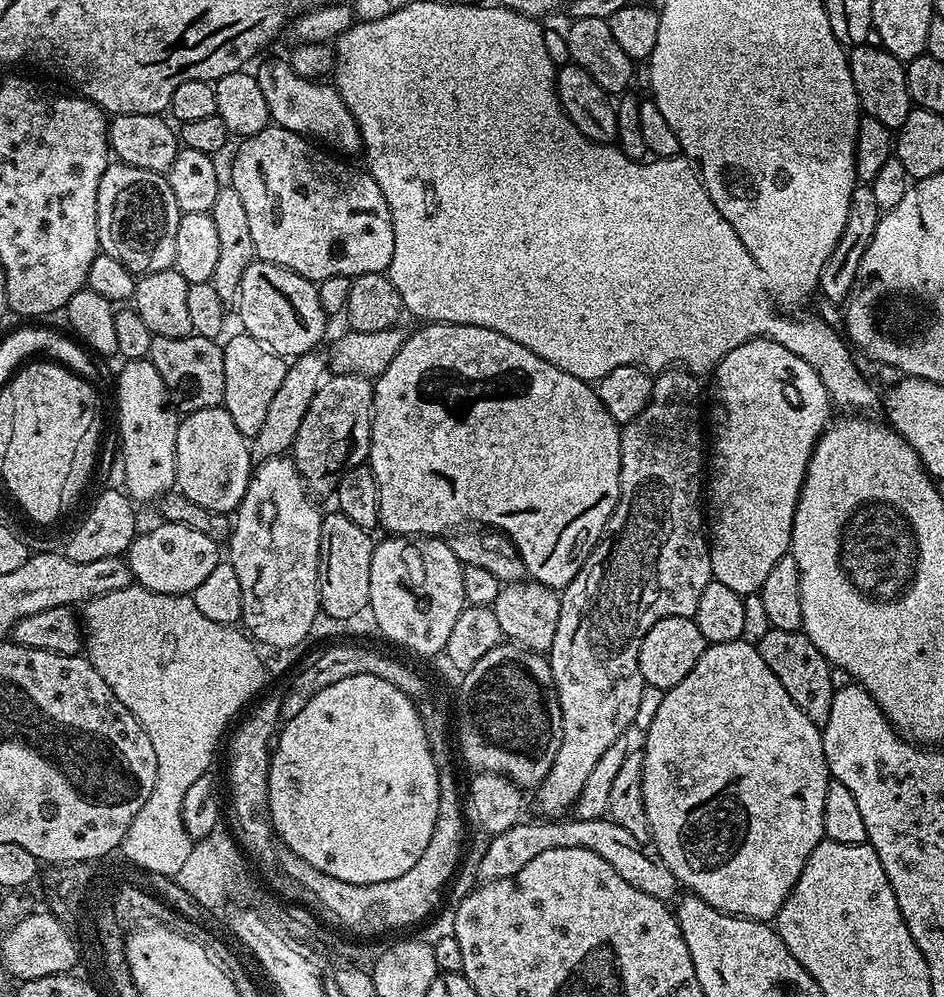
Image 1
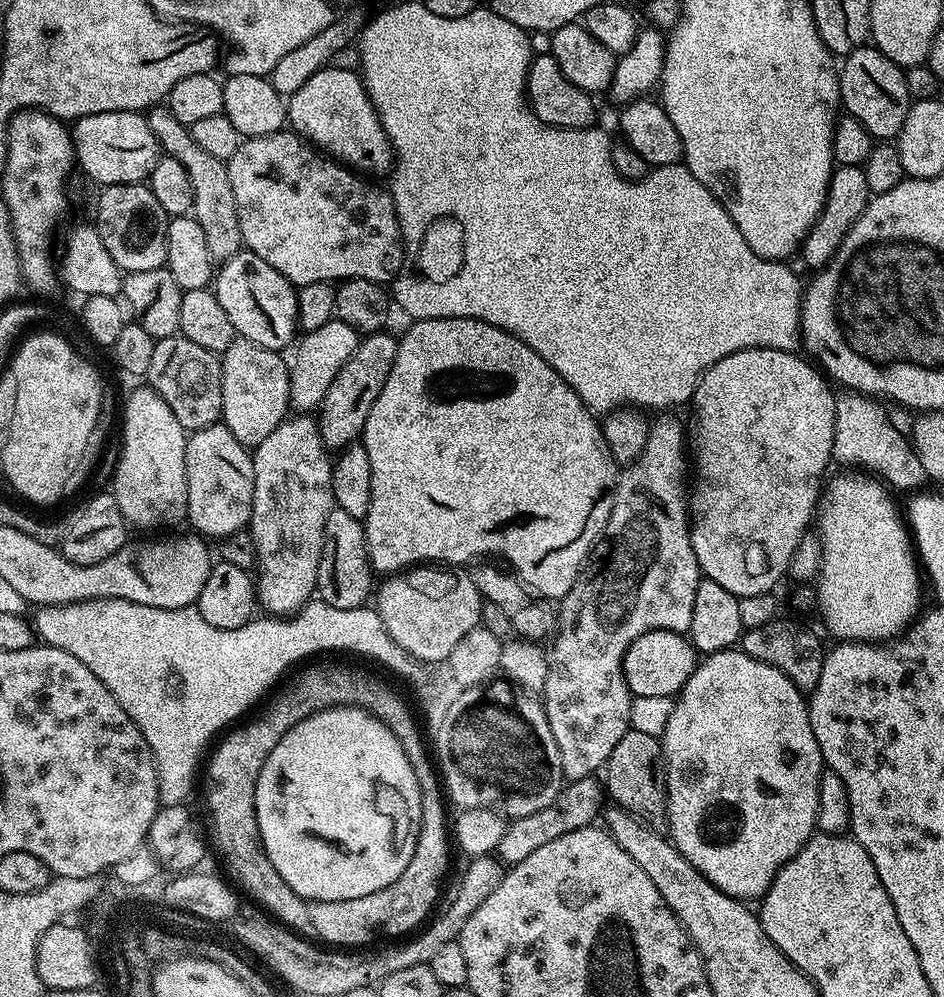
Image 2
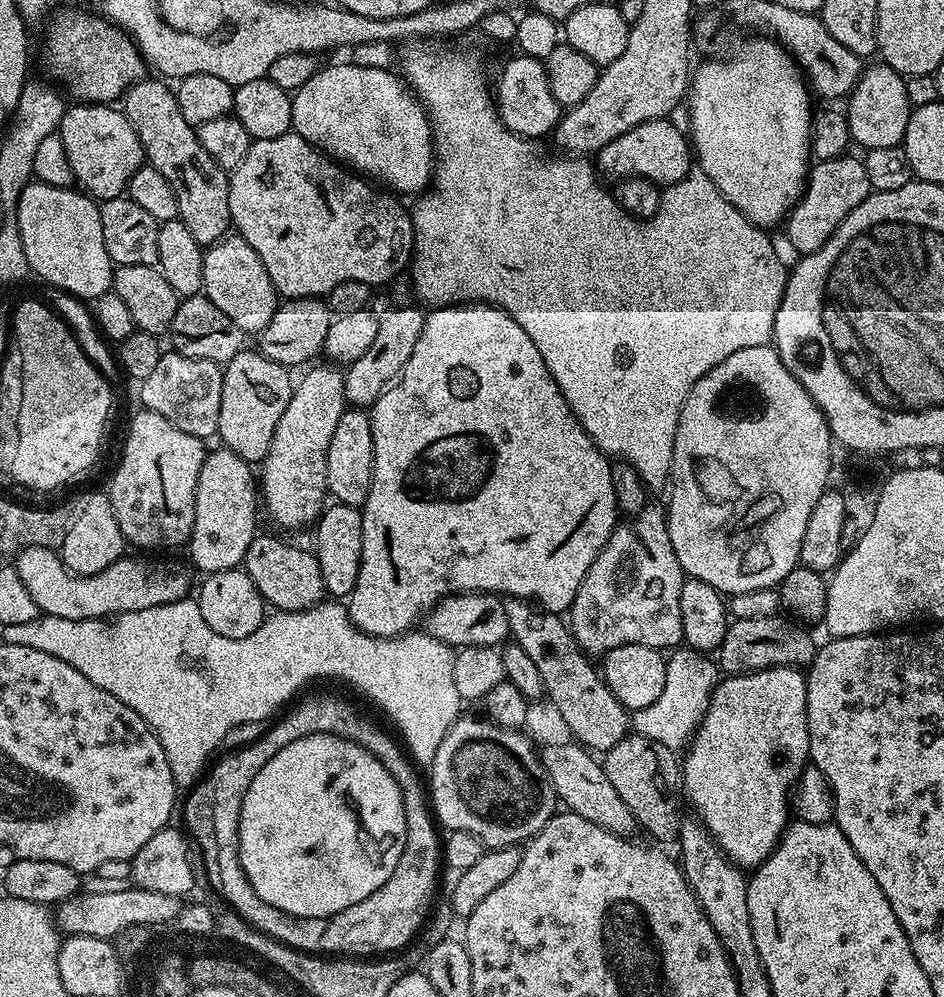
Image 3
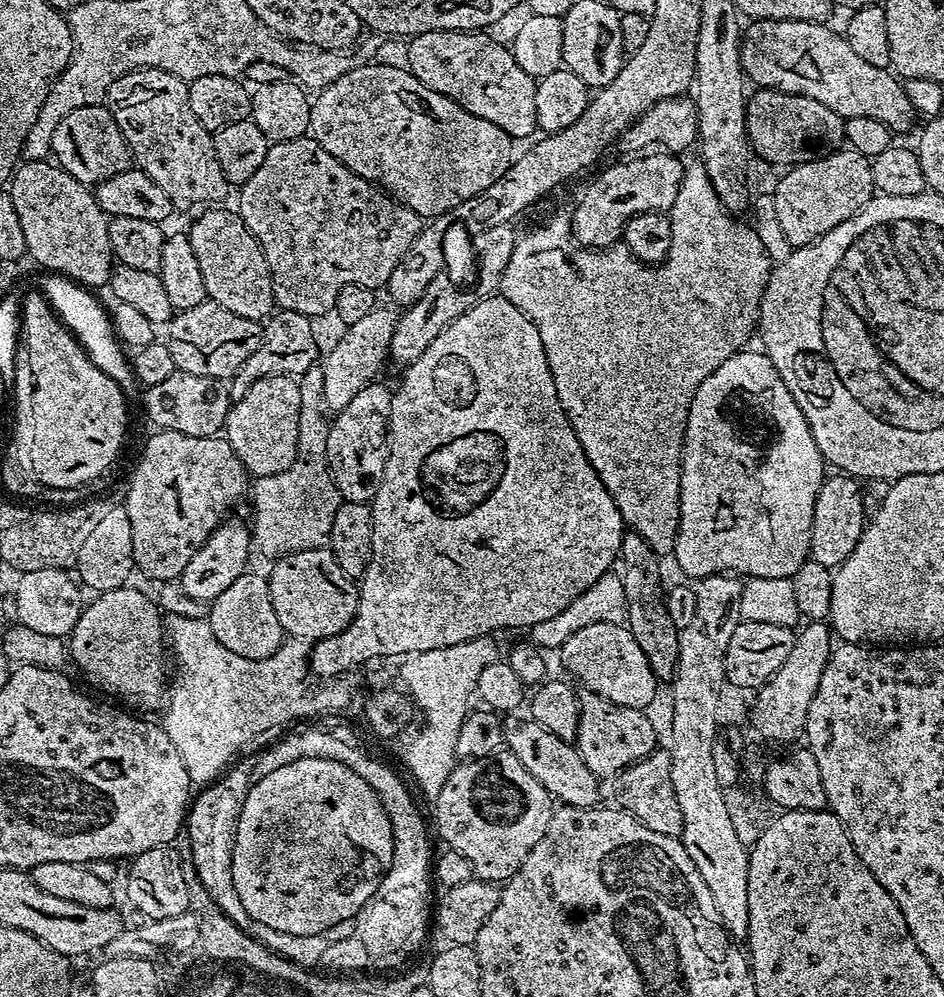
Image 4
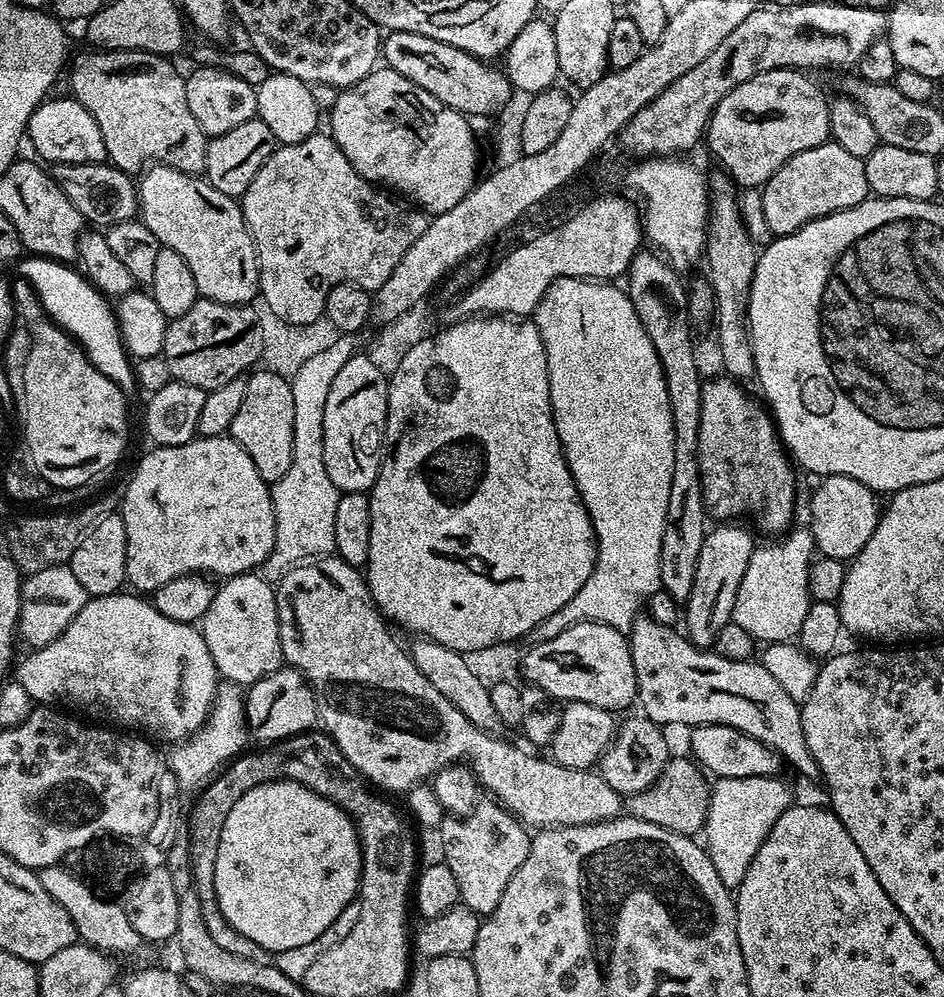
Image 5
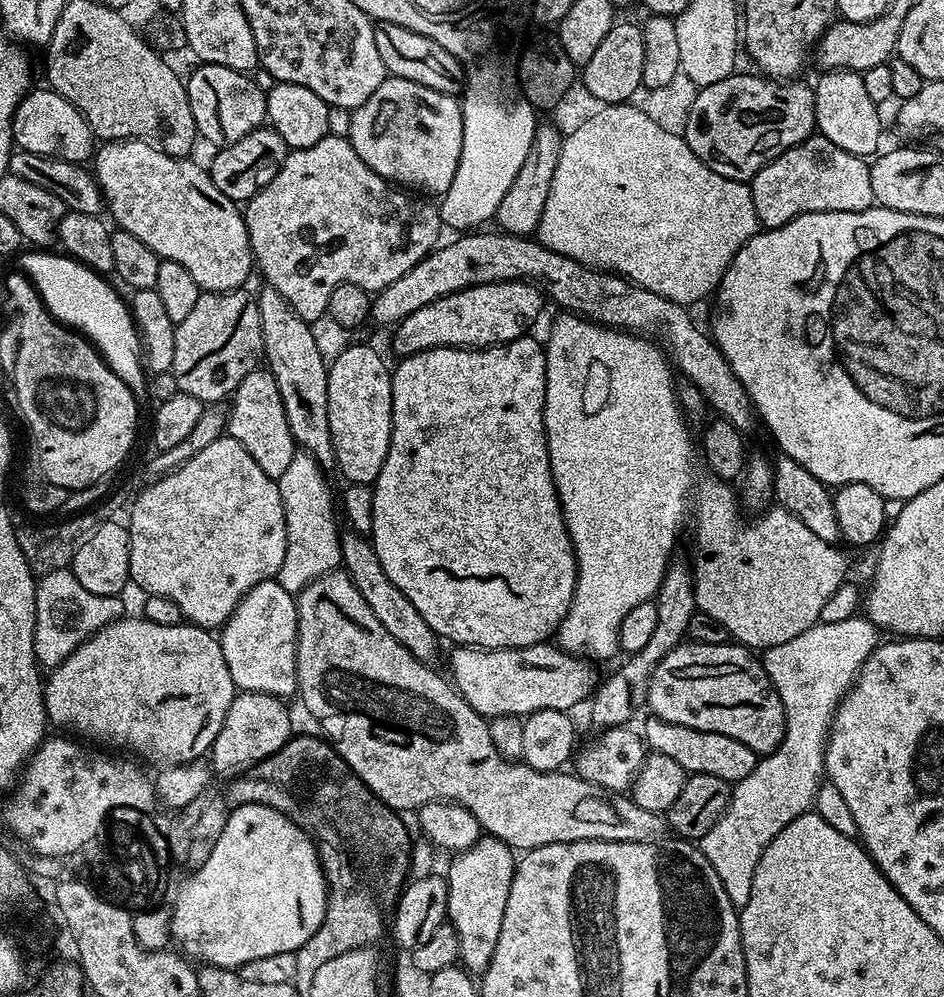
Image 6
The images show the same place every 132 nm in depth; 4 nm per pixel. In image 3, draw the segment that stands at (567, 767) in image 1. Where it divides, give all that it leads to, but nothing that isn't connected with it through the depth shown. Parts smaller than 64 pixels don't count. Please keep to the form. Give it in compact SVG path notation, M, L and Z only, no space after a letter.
M649 502L637 516L617 523L582 586L578 586L570 609L573 638L581 651L592 658L603 657L605 652L627 644L675 649L684 638L678 597L685 579L678 554L670 546L665 509Z

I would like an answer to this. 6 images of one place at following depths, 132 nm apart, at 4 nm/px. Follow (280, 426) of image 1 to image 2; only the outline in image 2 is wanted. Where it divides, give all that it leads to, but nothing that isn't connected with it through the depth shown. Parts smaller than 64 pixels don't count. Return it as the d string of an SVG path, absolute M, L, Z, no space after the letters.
M333 318L319 330L305 333L299 341L296 358L291 361L289 372L290 380L290 406L300 414L308 414L319 409L325 400L326 391L337 377L339 370L355 354L360 341L360 334L352 327Z

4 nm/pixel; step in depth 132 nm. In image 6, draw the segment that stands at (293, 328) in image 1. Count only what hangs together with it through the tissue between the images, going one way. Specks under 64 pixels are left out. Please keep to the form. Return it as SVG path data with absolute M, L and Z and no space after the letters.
M114 140L101 143L95 149L95 160L96 168L94 167L94 175L97 184L100 186L100 191L104 193L106 212L109 212L116 219L115 227L119 231L134 234L134 238L142 238L142 242L146 242L146 246L150 246L150 250L154 250L154 254L158 254L161 260L173 260L178 262L178 266L186 266L186 271L190 273L190 278L194 278L194 282L198 282L198 286L203 291L234 292L243 289L247 285L244 283L247 282L248 275L254 272L254 257L243 211L238 207L237 201L226 198L226 194L222 194L222 190L218 190L218 186L214 186L211 176L208 175L203 167L199 168L192 161L192 158L167 156L161 148L157 148L155 144L148 144L145 140Z

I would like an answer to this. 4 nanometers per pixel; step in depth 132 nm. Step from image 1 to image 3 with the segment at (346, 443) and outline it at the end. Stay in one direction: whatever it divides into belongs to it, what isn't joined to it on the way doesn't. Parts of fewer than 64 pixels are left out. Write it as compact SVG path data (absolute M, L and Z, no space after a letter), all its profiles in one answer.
M419 307L416 308L396 308L393 312L384 312L380 316L374 342L360 358L349 363L344 372L344 398L349 405L360 410L371 409L376 399L388 391L393 381L399 377L410 354L414 354L414 342L418 342L418 334L422 334L425 313Z

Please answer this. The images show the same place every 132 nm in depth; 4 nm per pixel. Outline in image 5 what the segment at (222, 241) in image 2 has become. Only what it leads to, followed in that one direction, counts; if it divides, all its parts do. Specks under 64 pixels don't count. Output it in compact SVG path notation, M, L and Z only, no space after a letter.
M88 51L71 61L67 76L72 83L71 95L90 110L94 122L98 122L98 130L102 130L102 142L106 142L110 163L129 174L139 173L145 167L144 160L165 164L180 172L203 173L209 137L204 135L202 126L198 126L194 114L190 114L190 106L186 106L185 77L182 72L180 76L179 70L171 64L173 61L142 51Z

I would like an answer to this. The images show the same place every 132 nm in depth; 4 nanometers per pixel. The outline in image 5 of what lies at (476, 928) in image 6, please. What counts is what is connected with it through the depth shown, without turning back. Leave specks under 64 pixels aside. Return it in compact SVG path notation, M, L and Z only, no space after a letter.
M492 798L481 799L463 818L445 818L438 827L440 840L444 843L443 863L450 866L454 878L457 879L458 890L460 891L459 903L465 904L470 910L474 910L476 915L487 918L498 906L498 901L502 899L502 890L510 882L510 878L526 862L526 854L532 845L532 836L529 829L521 824L503 804Z

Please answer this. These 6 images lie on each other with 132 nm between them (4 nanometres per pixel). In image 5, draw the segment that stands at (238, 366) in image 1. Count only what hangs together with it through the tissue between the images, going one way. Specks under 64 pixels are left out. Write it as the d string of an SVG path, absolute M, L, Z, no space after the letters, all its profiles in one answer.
M265 370L256 371L247 377L246 394L242 406L238 406L238 414L234 414L230 435L250 454L250 462L258 466L258 474L266 481L275 482L286 474L292 462L294 399L288 378Z

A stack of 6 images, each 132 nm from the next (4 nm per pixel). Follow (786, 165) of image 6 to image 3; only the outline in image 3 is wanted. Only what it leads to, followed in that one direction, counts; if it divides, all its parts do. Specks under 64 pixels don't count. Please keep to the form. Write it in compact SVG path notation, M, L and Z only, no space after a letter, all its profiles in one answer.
M852 155L816 160L811 165L804 191L786 217L790 243L800 251L801 256L809 256L818 251L835 234L840 223L872 192L863 159L859 155Z

